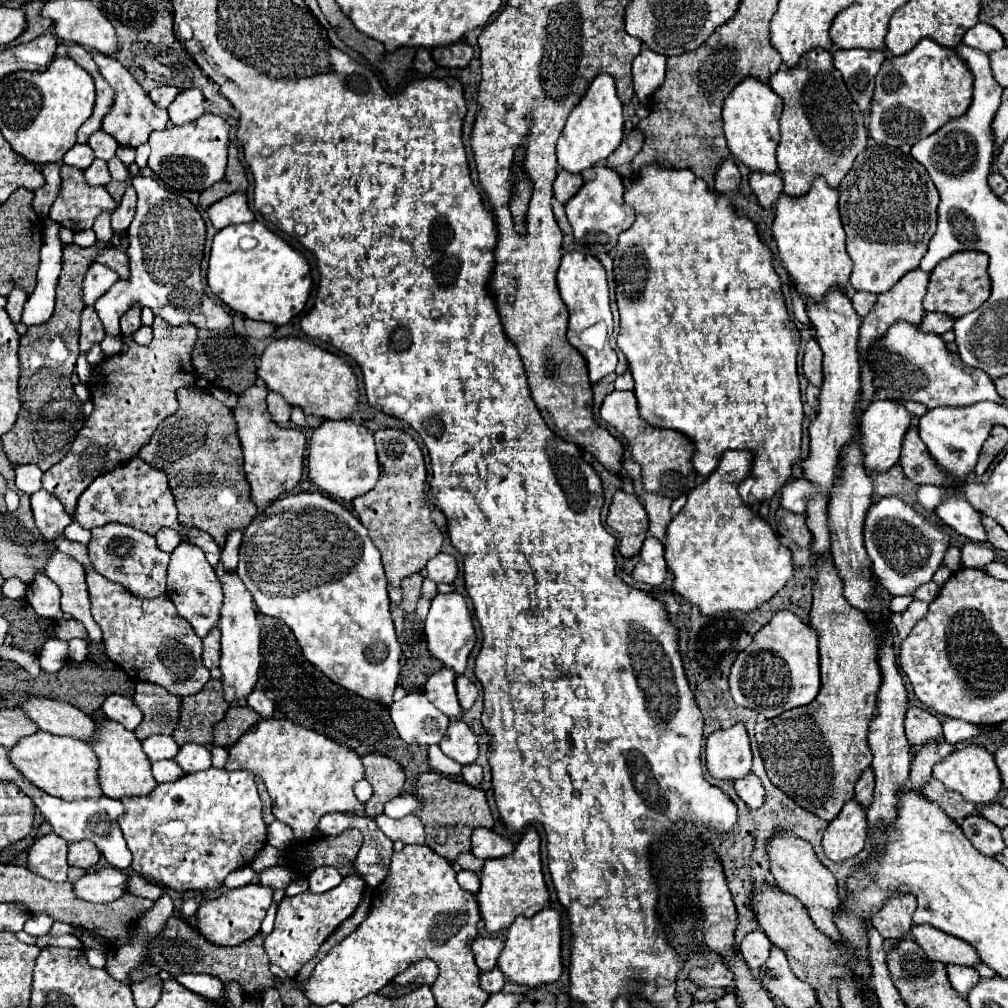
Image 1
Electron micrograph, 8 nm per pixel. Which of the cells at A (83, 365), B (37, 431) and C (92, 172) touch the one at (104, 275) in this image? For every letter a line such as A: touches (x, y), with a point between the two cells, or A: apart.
A: apart
B: touches (82, 282)
C: apart

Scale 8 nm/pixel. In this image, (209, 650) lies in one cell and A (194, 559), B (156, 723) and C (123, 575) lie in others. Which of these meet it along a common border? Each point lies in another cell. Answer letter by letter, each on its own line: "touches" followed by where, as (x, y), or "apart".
A: touches (209, 631)
B: apart
C: apart

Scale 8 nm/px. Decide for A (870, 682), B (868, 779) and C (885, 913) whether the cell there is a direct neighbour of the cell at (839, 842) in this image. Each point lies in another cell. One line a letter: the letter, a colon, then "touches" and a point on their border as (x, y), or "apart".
A: touches (840, 810)
B: touches (860, 803)
C: apart

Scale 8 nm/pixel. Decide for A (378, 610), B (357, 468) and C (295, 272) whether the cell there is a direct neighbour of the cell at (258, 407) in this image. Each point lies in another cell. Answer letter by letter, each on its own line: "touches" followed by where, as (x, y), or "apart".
A: touches (275, 499)
B: touches (306, 452)
C: apart

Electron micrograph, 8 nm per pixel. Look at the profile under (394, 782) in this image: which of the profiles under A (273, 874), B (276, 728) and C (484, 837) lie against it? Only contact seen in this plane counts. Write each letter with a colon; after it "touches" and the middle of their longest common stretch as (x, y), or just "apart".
A: apart
B: touches (363, 766)
C: apart

